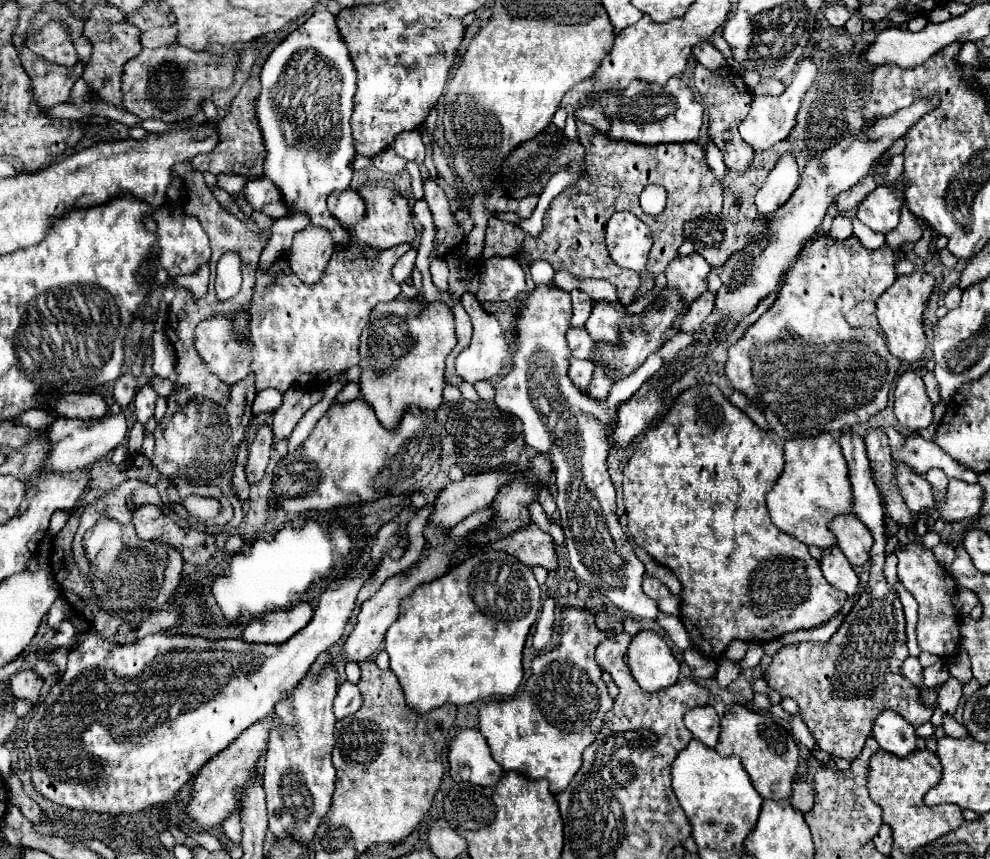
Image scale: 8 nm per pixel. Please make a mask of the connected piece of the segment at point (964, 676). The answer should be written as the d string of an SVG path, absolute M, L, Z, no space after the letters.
M958 646L958 652L956 652L954 658L950 660L950 674L952 674L958 682L962 682L962 684L966 684L966 682L972 678L970 660L968 660L968 654L964 652L962 646Z

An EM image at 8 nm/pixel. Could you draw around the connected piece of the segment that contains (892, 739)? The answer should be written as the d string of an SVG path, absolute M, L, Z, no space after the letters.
M882 712L874 720L872 738L878 742L880 750L900 758L914 752L918 742L914 728L908 726L908 722L902 716L896 716L896 712Z

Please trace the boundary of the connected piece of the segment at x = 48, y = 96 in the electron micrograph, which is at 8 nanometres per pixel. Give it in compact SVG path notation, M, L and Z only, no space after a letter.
M46 62L46 76L30 76L36 102L44 108L66 104L70 98L70 90L80 76L82 76L82 66L66 68Z

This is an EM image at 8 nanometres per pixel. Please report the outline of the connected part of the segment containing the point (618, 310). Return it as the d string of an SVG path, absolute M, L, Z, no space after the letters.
M596 300L594 310L586 322L586 330L592 336L594 342L608 342L618 344L618 320L626 316L624 306L620 302L608 302L608 300Z

